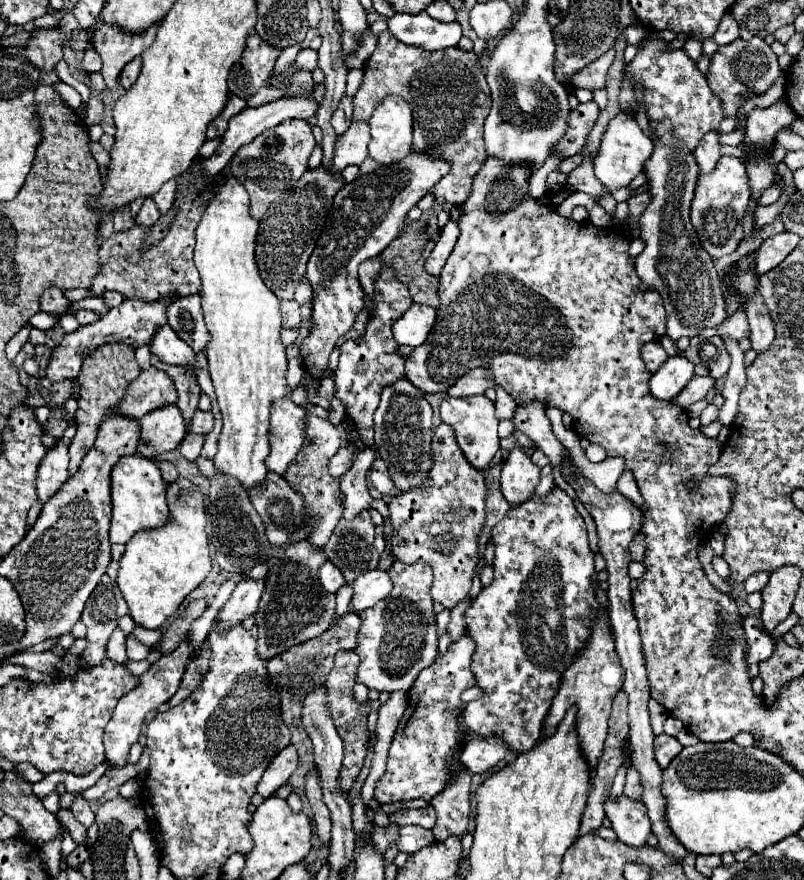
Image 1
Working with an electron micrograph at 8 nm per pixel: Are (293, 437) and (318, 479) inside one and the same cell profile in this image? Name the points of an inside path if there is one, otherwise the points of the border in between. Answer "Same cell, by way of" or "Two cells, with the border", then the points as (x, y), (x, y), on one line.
Two cells, with the border (282, 475), (287, 473), (288, 466), (295, 461), (301, 449), (303, 449), (305, 417), (307, 413)

